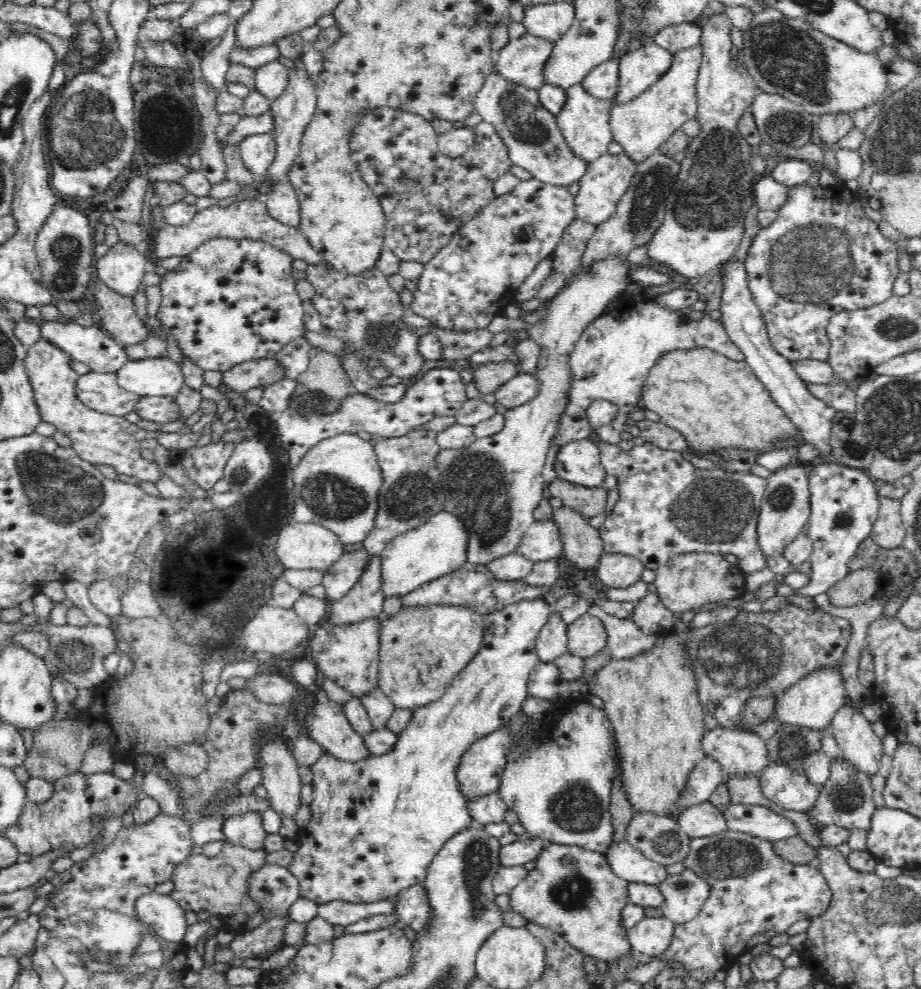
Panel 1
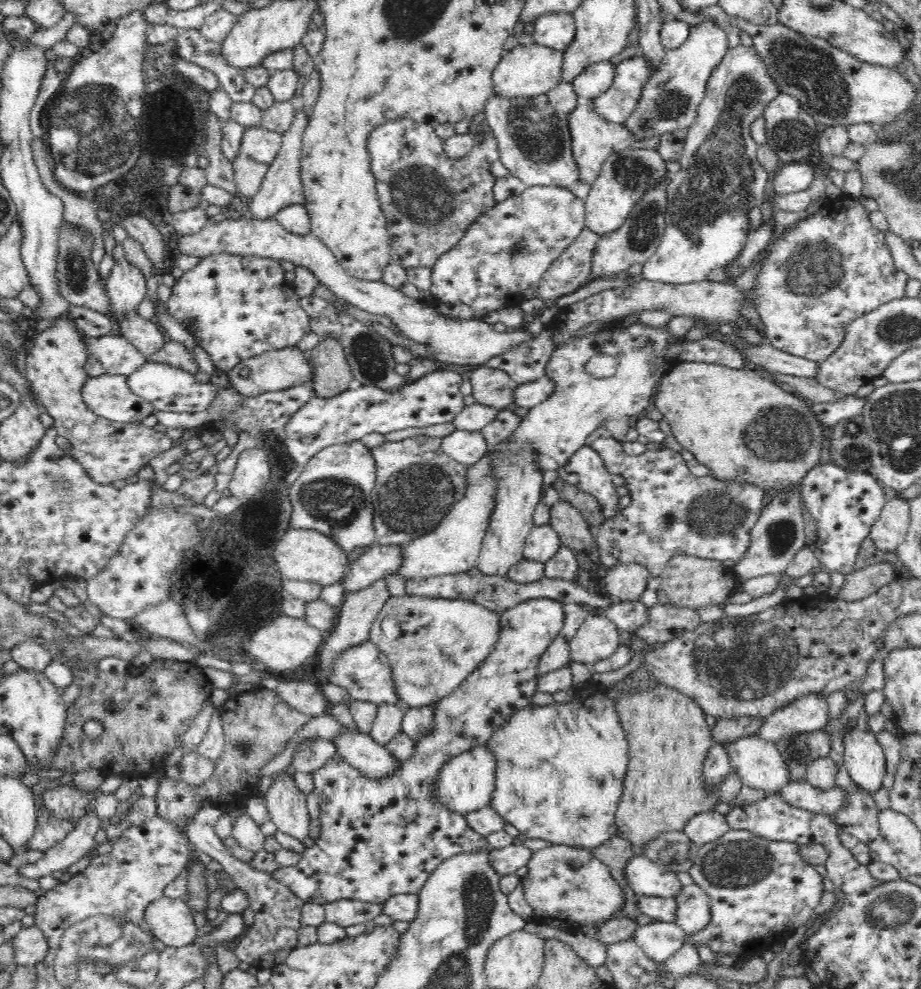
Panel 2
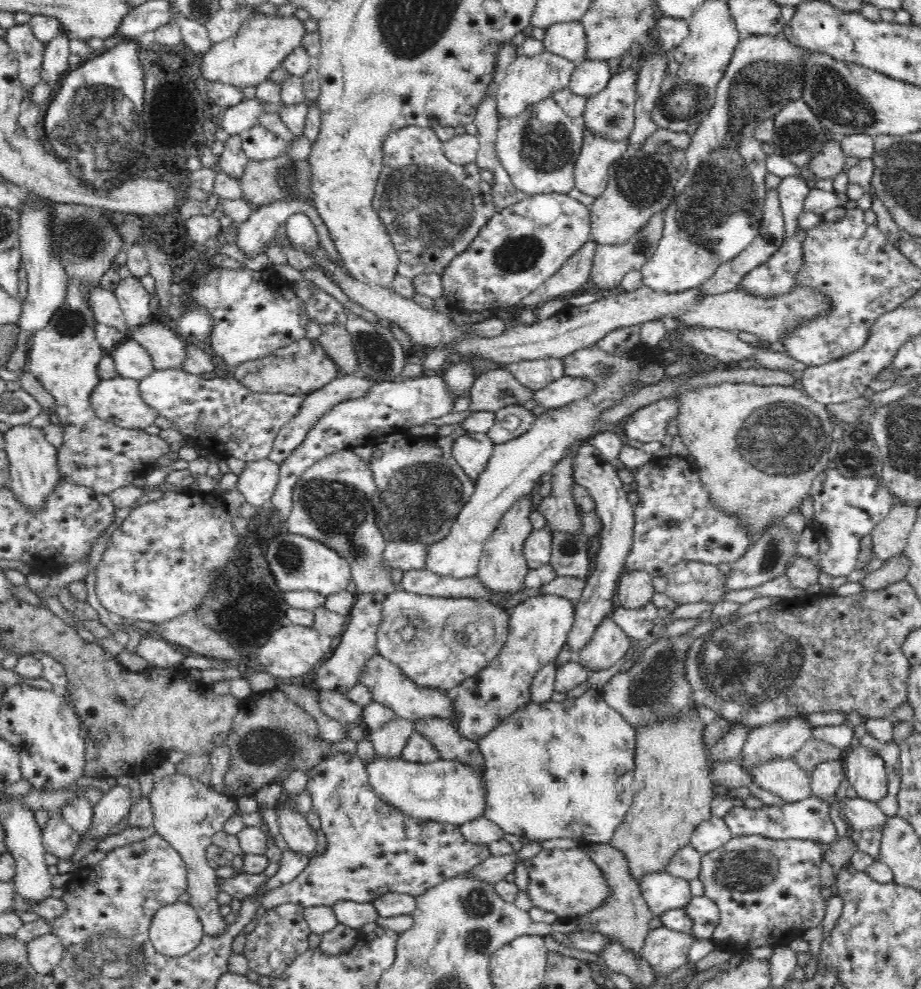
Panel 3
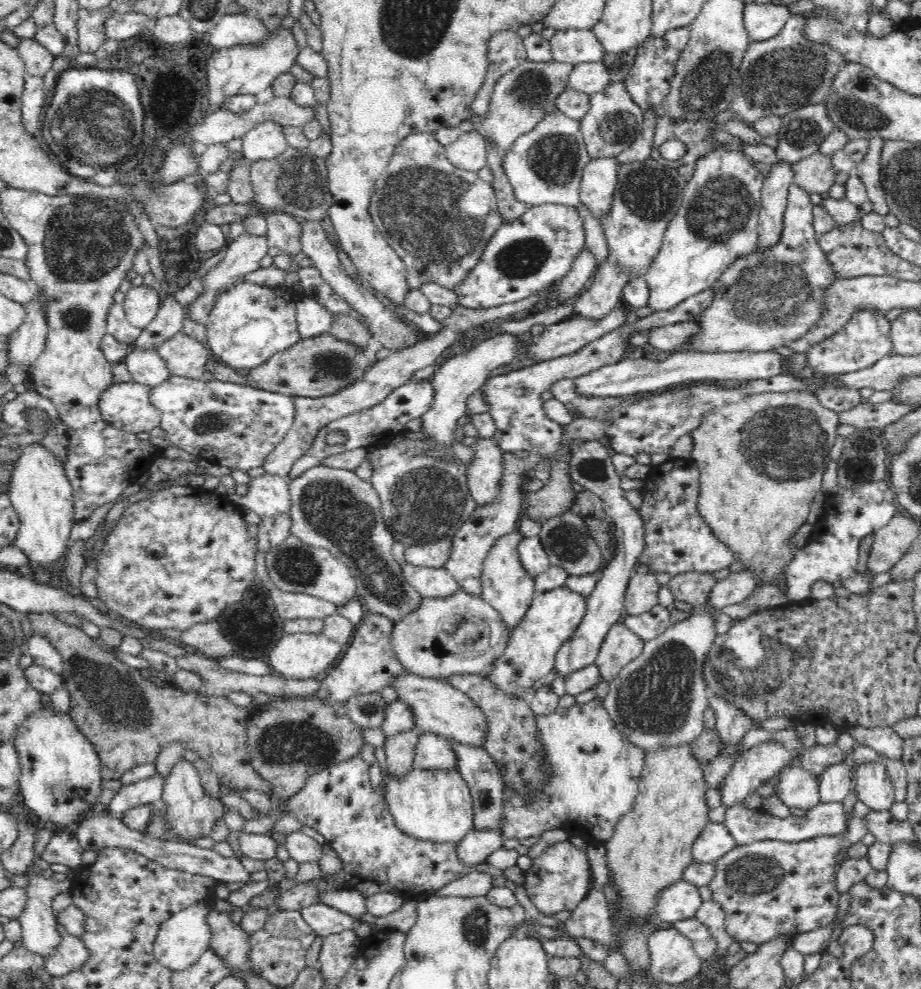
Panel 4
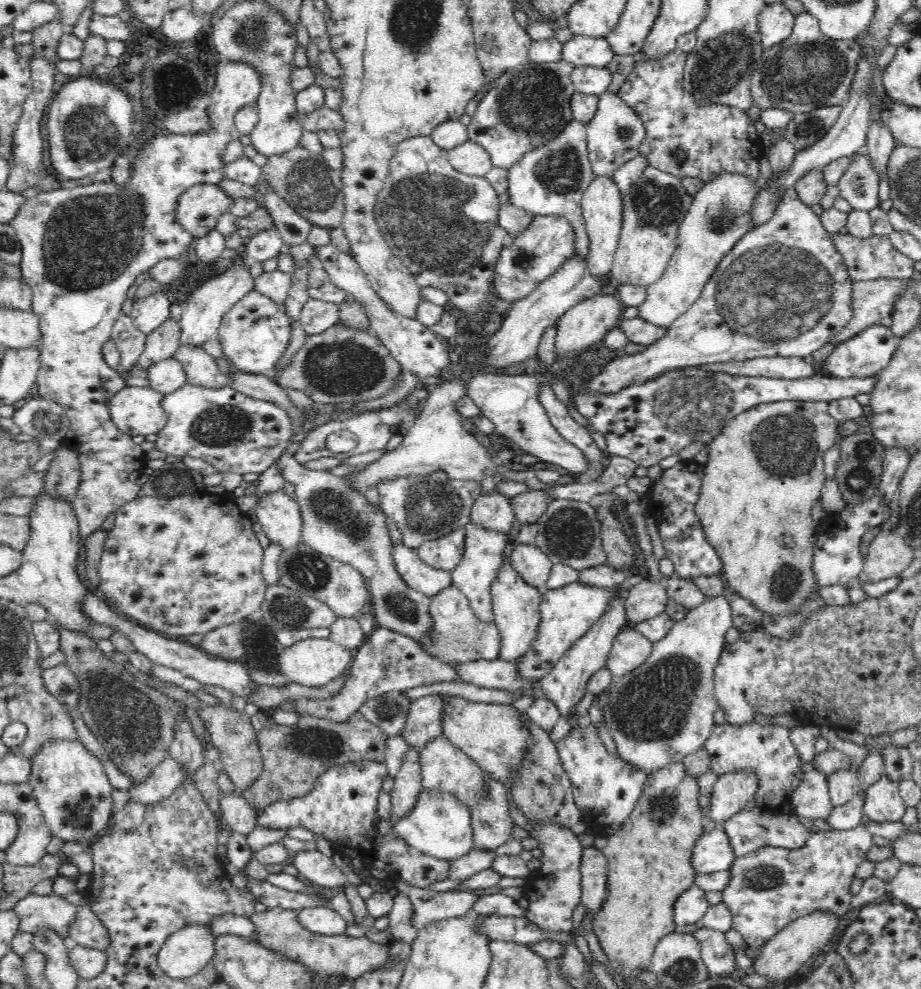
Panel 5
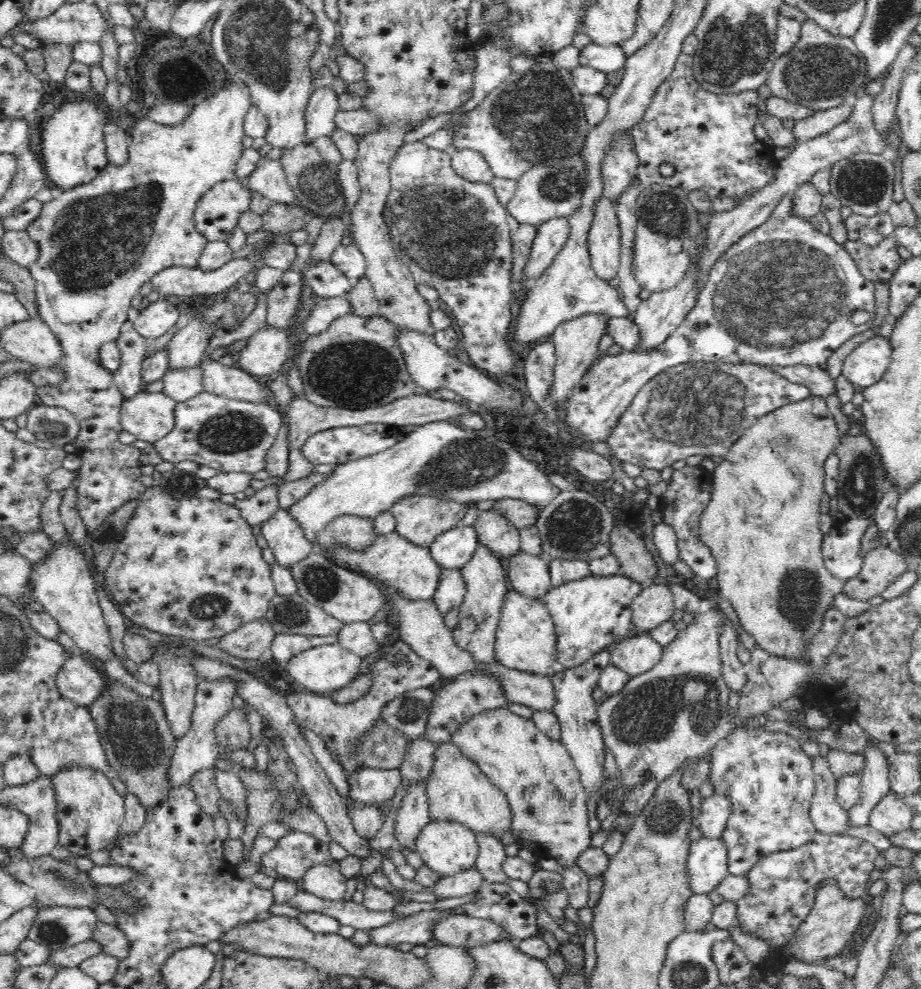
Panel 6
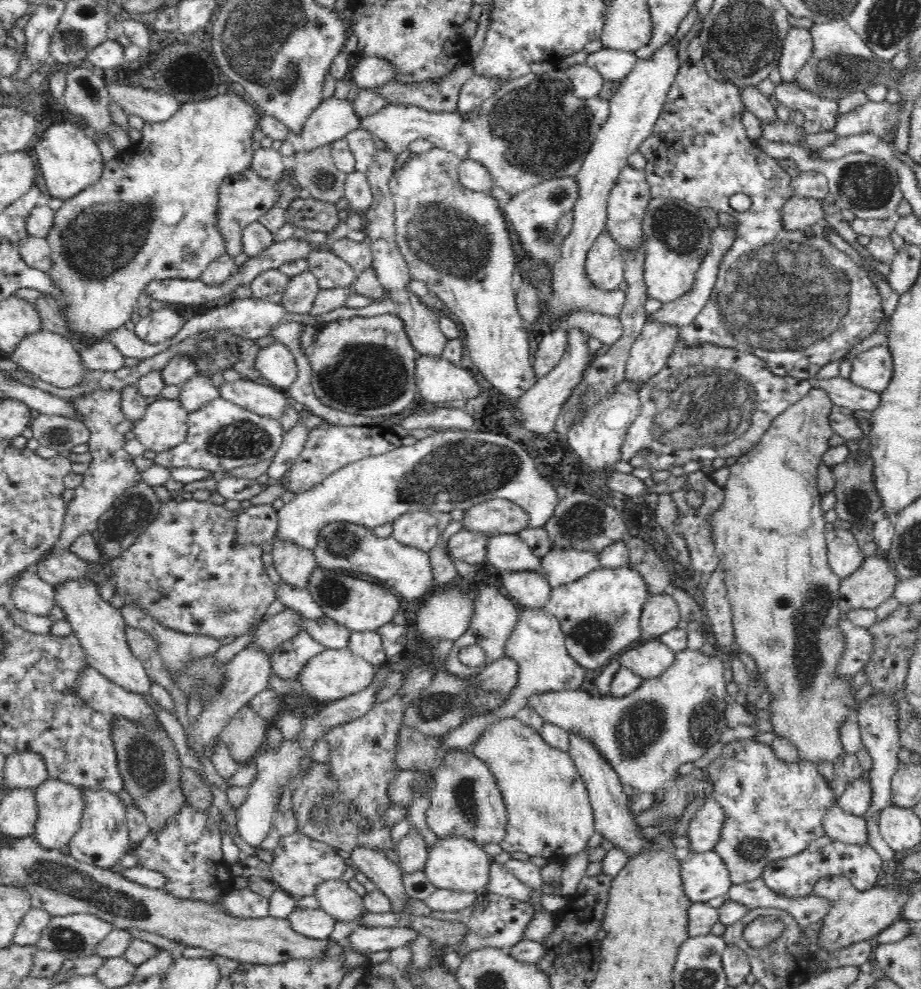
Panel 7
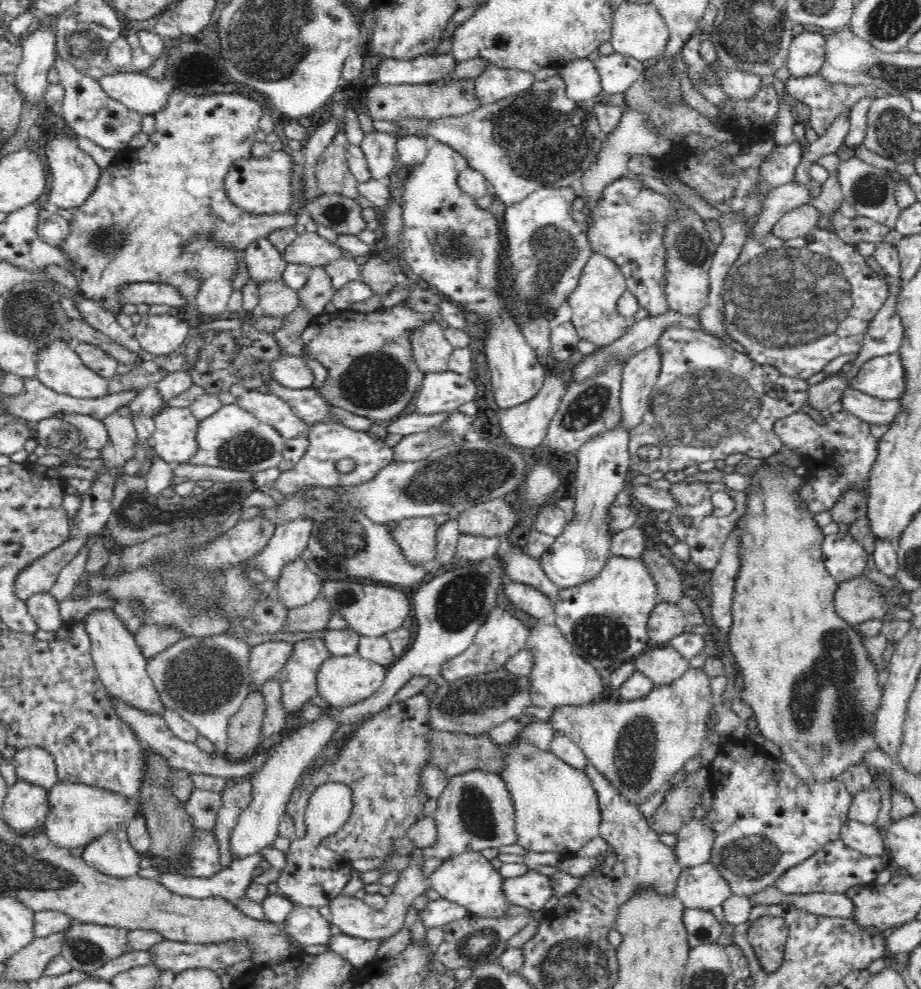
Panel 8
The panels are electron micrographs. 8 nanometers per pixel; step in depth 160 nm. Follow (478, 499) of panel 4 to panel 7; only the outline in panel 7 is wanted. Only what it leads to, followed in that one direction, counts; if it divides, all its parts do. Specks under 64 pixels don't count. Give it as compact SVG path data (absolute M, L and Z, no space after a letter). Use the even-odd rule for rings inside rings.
M517 533L490 537L486 564L498 574L541 570L541 559L530 550Z

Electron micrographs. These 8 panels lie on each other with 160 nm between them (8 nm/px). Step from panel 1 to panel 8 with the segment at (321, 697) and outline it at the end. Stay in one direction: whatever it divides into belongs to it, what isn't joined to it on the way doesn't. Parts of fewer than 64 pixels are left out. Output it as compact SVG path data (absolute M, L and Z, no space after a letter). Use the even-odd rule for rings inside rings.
M466 851L458 855L447 859L431 874L428 878L431 887L442 898L463 906L469 912L469 916L502 918L514 904L506 899L502 891L503 879L499 870L495 870L481 852Z

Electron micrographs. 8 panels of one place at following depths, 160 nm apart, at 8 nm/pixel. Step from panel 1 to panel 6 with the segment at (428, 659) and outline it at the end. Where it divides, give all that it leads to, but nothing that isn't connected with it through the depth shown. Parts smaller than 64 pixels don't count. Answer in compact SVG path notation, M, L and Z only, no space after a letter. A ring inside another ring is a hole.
M441 568L433 602L443 615L455 607L461 607L466 594L466 585L459 569Z

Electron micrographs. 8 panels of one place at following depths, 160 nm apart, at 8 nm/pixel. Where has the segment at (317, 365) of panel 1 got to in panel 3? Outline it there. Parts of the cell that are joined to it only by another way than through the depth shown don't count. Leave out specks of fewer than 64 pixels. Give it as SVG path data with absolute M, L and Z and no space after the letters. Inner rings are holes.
M328 324L323 328L323 334L317 339L325 352L336 362L339 377L350 373L359 373L359 361L355 345L346 326Z

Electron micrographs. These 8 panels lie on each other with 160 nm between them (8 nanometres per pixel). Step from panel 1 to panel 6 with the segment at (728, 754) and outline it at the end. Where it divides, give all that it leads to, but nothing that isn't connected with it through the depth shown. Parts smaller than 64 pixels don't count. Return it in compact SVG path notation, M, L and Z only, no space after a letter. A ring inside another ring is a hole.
M826 757L812 758L815 772L815 788L810 817L817 833L844 835L850 829L848 812L837 802L836 778L830 770Z

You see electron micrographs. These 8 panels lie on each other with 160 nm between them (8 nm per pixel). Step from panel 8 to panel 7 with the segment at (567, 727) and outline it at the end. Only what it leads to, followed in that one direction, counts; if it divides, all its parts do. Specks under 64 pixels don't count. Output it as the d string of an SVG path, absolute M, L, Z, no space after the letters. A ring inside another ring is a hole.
M689 648L680 650L675 653L674 664L666 672L662 672L658 678L643 679L642 684L626 696L597 698L581 689L560 690L530 696L528 706L534 708L545 722L555 724L569 733L577 732L589 740L618 773L623 785L640 793L654 793L667 780L676 779L682 764L702 758L706 750L720 740L721 733L727 728L724 716L728 704L727 682L724 681L726 665L719 660L720 654L716 650L712 656Z

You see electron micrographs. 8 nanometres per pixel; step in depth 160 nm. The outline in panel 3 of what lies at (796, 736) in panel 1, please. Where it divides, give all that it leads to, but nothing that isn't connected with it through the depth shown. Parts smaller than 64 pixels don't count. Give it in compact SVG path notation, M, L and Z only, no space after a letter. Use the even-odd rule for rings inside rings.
M810 738L808 742L804 743L804 746L794 754L794 760L809 774L822 762L828 762L832 760L843 760L845 750L836 748L829 742L823 740L816 740Z

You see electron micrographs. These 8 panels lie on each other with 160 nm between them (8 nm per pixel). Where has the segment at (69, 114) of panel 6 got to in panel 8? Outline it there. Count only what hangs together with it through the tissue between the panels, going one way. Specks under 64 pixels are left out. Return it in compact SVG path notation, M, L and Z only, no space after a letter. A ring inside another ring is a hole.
M52 137L44 147L52 175L49 202L58 208L77 209L96 190L102 168L89 154L78 148L77 141L73 141L72 137Z

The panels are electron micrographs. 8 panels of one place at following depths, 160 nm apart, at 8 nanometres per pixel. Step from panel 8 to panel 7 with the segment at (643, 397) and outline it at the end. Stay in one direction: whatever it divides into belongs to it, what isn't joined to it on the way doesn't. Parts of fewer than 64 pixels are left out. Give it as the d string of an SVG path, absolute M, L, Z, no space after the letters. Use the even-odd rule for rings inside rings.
M656 320L646 322L632 346L625 368L625 380L628 383L638 383L640 388L644 387L654 374L666 367L679 338L678 327L662 325L656 323Z

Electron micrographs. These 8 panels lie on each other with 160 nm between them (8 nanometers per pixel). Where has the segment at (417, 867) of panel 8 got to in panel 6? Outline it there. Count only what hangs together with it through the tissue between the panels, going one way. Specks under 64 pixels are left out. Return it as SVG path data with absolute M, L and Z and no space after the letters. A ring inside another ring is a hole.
M410 782L394 830L396 847L402 851L416 851L419 835L429 822L426 783ZM329 865L310 868L301 883L301 889L323 898L324 900L340 900L346 894L348 879Z

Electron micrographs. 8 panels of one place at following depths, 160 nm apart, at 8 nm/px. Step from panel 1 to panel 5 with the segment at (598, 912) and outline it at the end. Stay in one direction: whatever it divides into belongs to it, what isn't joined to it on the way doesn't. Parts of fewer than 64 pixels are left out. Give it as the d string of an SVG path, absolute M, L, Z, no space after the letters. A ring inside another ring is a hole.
M530 822L532 832L529 836L535 838L544 855L544 862L540 871L542 877L532 880L532 888L528 890L528 900L523 902L526 909L526 917L542 931L550 933L572 933L574 930L572 916L576 905L581 902L582 876L580 866L582 864L583 850L578 835L566 826L560 824L539 824Z

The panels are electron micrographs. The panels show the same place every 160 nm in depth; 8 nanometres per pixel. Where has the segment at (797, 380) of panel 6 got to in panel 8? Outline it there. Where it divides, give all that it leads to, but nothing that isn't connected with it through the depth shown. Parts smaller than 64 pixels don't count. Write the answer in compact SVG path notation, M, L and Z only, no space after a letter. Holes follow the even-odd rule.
M848 386L840 400L842 408L858 416L864 423L892 426L894 418L900 414L902 403L898 400L883 400Z

